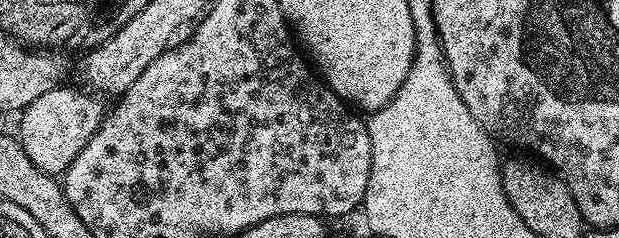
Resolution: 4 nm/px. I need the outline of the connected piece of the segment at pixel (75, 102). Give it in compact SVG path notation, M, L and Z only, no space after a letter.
M60 85L49 89L49 93L41 93L41 97L24 107L18 116L17 138L29 161L33 161L33 165L37 165L37 169L45 174L56 177L62 176L77 153L85 149L93 133L97 133L97 129L103 124L105 114L105 107L98 103L100 100L94 94L86 90L74 91L67 86Z

